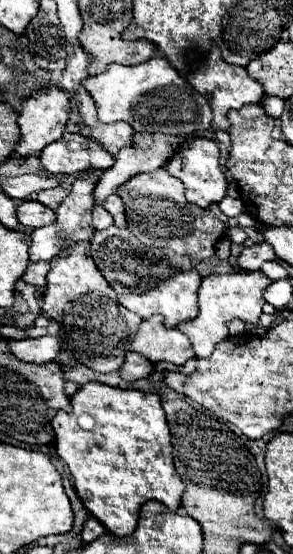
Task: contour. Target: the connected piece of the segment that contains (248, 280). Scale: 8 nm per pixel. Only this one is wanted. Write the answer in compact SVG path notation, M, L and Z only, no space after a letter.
M248 272L248 274L212 274L202 280L200 290L198 290L198 304L200 304L200 314L194 320L180 322L176 328L184 332L196 352L196 358L208 358L214 350L214 346L222 340L228 338L228 322L234 318L244 320L246 324L256 326L260 316L262 316L262 306L264 306L264 288L272 280L264 272Z

